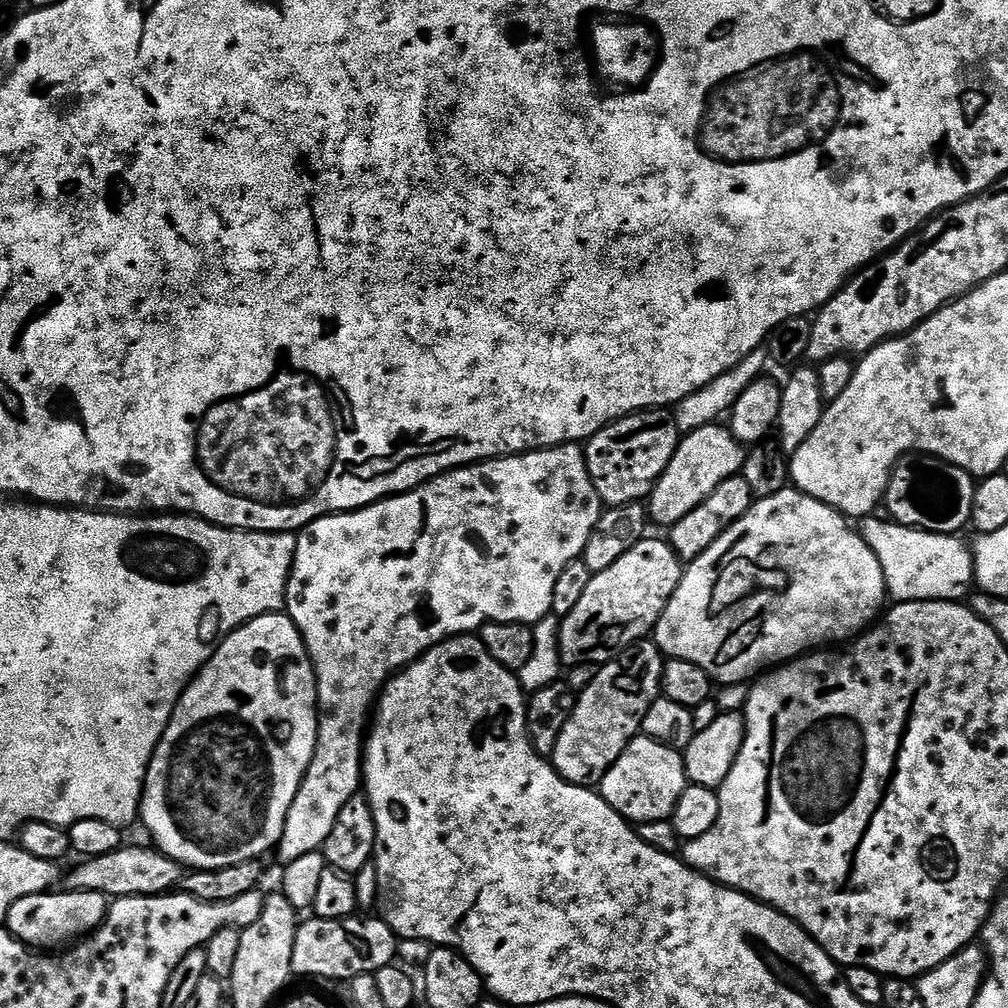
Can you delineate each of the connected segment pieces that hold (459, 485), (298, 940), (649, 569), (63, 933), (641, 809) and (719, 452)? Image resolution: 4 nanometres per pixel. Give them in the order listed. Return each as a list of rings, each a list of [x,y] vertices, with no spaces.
[[[575,443],[560,444],[557,448],[540,448],[537,452],[521,452],[518,456],[499,456],[496,460],[481,460],[478,464],[453,468],[452,471],[443,472],[408,492],[400,493],[399,496],[377,500],[375,504],[368,504],[354,512],[337,512],[323,516],[300,529],[296,536],[296,553],[288,575],[284,602],[286,614],[295,622],[297,630],[303,636],[308,657],[312,659],[312,669],[316,671],[320,729],[314,758],[302,778],[298,794],[294,794],[294,802],[290,802],[290,814],[286,814],[286,826],[282,830],[278,845],[281,865],[294,862],[294,858],[302,858],[305,854],[321,851],[326,838],[330,838],[330,830],[334,830],[334,822],[342,811],[342,806],[346,806],[346,802],[350,802],[350,798],[354,798],[361,791],[364,779],[364,745],[366,733],[370,728],[370,717],[384,685],[393,675],[419,660],[424,653],[443,640],[475,633],[490,622],[529,626],[539,623],[551,613],[554,585],[557,584],[562,570],[566,570],[568,564],[583,557],[584,547],[586,542],[590,542],[590,534],[594,534],[594,526],[598,526],[601,511],[602,501],[594,488],[594,482],[591,481],[590,470],[587,469],[585,449]]]
[[[357,914],[354,916],[348,916],[345,920],[327,920],[326,918],[309,918],[308,921],[301,923],[296,929],[296,937],[294,938],[294,958],[292,959],[292,970],[297,977],[299,976],[317,976],[320,980],[344,980],[340,982],[351,982],[355,976],[361,976],[367,972],[376,973],[378,970],[382,970],[386,965],[393,963],[398,956],[398,937],[392,928],[384,919],[375,918],[371,920],[371,915]]]
[[[645,538],[634,550],[622,554],[614,566],[595,573],[574,610],[559,621],[561,661],[568,666],[580,663],[603,666],[637,640],[645,639],[662,618],[674,590],[678,590],[684,569],[667,539]]]
[[[42,892],[14,902],[14,906],[10,906],[6,928],[33,950],[60,950],[95,932],[108,916],[109,907],[109,897],[100,892]]]
[[[637,734],[616,759],[614,766],[606,770],[598,791],[611,808],[633,825],[667,820],[678,806],[678,798],[689,786],[684,757],[677,749],[652,740],[649,736]]]
[[[723,423],[707,424],[687,433],[647,497],[646,511],[651,523],[671,526],[686,518],[686,514],[706,502],[706,498],[710,498],[710,494],[714,494],[722,482],[743,469],[745,455],[745,445],[737,441]]]

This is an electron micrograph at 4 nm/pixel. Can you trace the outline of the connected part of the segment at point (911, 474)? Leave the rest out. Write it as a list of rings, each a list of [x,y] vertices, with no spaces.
[[[909,454],[902,456],[900,461],[892,468],[892,477],[888,489],[884,492],[883,507],[888,507],[888,512],[893,521],[907,528],[921,528],[923,532],[937,532],[938,534],[963,533],[963,528],[969,527],[974,506],[974,494],[977,481],[966,470],[954,466],[950,462],[941,460],[939,456],[927,454]]]

